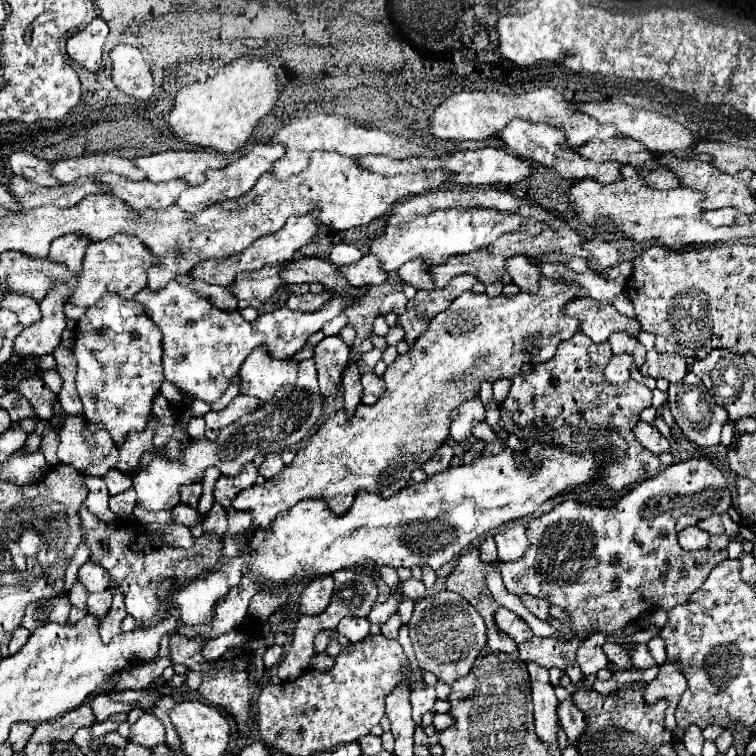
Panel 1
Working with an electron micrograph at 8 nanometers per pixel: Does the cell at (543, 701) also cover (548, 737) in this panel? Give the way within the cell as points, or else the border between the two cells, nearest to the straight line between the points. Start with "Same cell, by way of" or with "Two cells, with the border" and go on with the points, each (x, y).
Same cell, by way of (548, 718)

